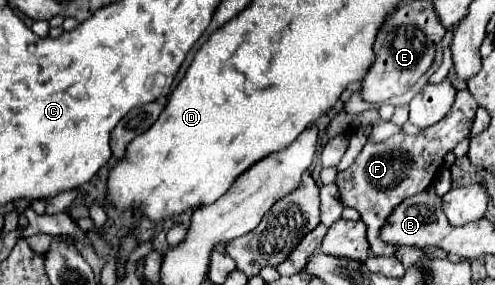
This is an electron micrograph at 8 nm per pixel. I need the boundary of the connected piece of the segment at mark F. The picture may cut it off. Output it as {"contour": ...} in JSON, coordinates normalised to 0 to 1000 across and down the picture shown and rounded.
{"contour":[[[947,312],[923,319],[919,361],[895,425],[887,425],[867,453],[855,453],[846,474],[802,467],[770,502],[741,488],[717,572],[705,593],[681,607],[677,642],[689,663],[689,705],[697,712],[697,726],[713,726],[729,747],[729,768],[741,789],[741,839],[758,895],[798,888],[798,874],[782,874],[778,860],[766,860],[766,789],[782,775],[782,747],[790,747],[790,733],[798,733],[806,705],[838,677],[851,677],[875,642],[883,593],[895,579],[895,551],[947,474],[952,453],[943,453],[943,425],[956,425],[964,375],[968,368],[960,340],[947,326]]]}

